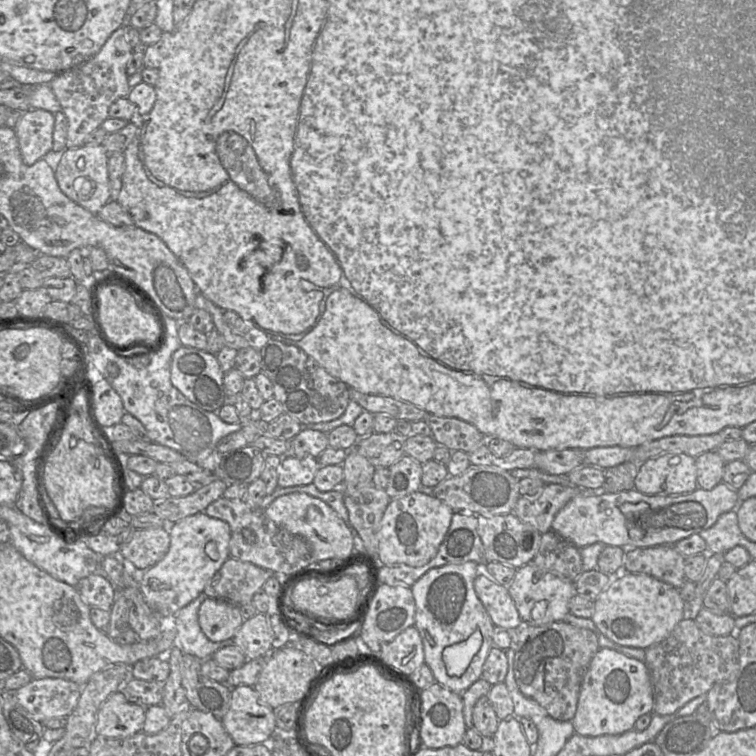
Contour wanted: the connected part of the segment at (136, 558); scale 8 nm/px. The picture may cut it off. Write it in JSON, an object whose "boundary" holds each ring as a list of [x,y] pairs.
{"boundary":[[[168,526],[135,529],[118,555],[136,570],[145,571],[166,555],[169,546]]]}

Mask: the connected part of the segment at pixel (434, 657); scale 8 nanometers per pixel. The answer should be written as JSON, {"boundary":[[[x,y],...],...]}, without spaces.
{"boundary":[[[473,561],[435,567],[411,587],[416,604],[414,626],[422,638],[424,662],[432,671],[437,683],[457,694],[463,694],[472,684],[482,678],[484,663],[493,647],[494,625],[474,589],[474,580],[482,567]]]}

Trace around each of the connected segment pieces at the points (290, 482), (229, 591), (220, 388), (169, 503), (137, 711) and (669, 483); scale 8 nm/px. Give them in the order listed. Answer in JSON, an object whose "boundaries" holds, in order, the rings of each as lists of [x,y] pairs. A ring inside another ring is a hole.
{"boundaries":[[[[287,454],[282,457],[279,465],[278,486],[285,488],[311,484],[319,468],[317,458],[298,458]]],[[[229,557],[207,582],[203,593],[236,605],[252,602],[254,594],[272,576],[273,572],[250,562]]],[[[181,346],[177,349],[171,360],[171,382],[189,401],[203,410],[218,413],[227,403],[224,391],[224,375],[216,355],[206,350]]],[[[215,479],[187,496],[168,496],[154,501],[152,512],[164,519],[167,525],[174,524],[185,517],[204,512],[209,504],[223,497],[227,487],[225,482]]],[[[123,691],[112,693],[100,707],[94,727],[94,735],[102,735],[112,738],[127,738],[143,731],[146,706],[135,703],[132,698],[126,696]]],[[[665,452],[639,464],[635,489],[649,495],[683,495],[697,489],[695,458],[683,452]]]]}

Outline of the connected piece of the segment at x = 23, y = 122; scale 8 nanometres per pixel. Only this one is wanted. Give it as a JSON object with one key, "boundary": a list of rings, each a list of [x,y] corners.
{"boundary":[[[29,109],[16,124],[16,133],[23,162],[31,166],[52,151],[54,114],[44,109]]]}

